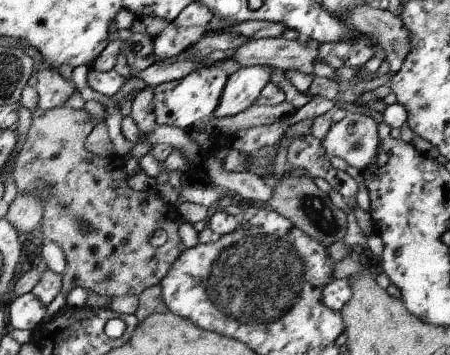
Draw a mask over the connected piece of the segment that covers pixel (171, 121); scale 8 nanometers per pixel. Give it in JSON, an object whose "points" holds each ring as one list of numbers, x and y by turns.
{"points":[[203,66,180,79,153,87,153,110,157,125,170,125,170,127,186,130,212,116,220,101,228,76,221,68]]}

